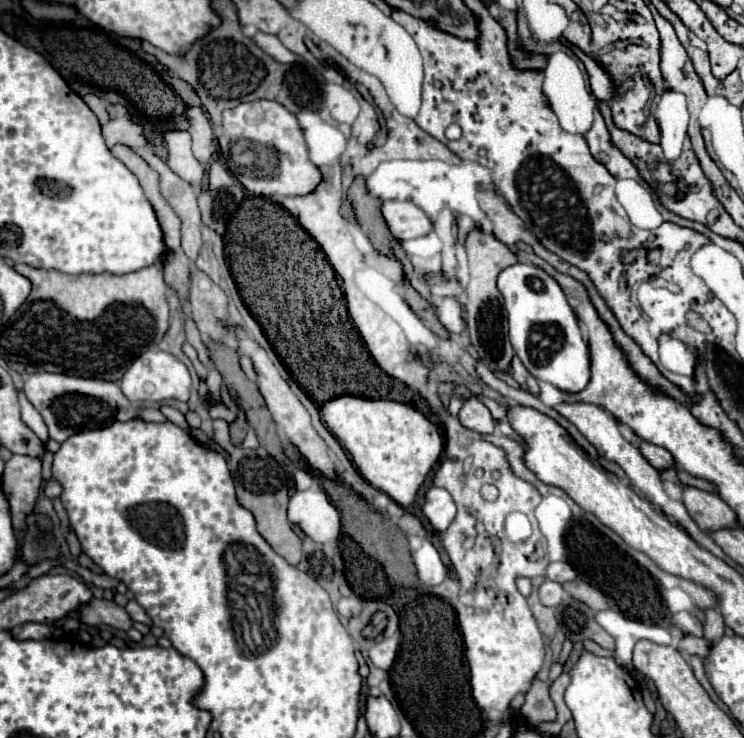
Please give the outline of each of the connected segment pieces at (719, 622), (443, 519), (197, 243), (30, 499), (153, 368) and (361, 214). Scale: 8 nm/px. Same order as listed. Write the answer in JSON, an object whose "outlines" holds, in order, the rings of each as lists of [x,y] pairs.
{"outlines":[[[[707,610],[705,612],[703,632],[705,632],[705,640],[709,640],[711,644],[719,642],[725,636],[725,620],[723,620],[721,612],[717,612],[717,610]]],[[[439,486],[429,488],[429,492],[425,494],[423,514],[429,518],[429,522],[435,530],[445,532],[447,526],[455,518],[455,502],[453,502],[451,494]]],[[[151,142],[145,146],[145,150],[139,152],[147,164],[159,172],[161,176],[161,194],[165,200],[173,206],[173,210],[179,214],[183,226],[181,226],[181,246],[189,260],[197,258],[197,252],[201,248],[201,214],[197,208],[197,196],[189,182],[181,180],[169,166],[163,162],[157,154],[151,150]]],[[[13,456],[5,464],[1,488],[9,500],[13,526],[17,530],[25,526],[25,514],[33,510],[41,482],[41,458]]],[[[155,350],[155,352],[143,352],[139,358],[135,358],[135,362],[127,368],[119,384],[123,394],[133,402],[161,402],[167,398],[177,398],[187,402],[191,390],[191,376],[185,364],[177,360],[173,354]]],[[[357,176],[349,188],[349,200],[353,204],[357,222],[361,224],[361,228],[369,234],[371,242],[375,244],[375,248],[381,254],[391,254],[393,252],[393,238],[391,232],[387,228],[387,222],[381,214],[381,200],[375,198],[367,186],[365,186],[365,178]]]]}

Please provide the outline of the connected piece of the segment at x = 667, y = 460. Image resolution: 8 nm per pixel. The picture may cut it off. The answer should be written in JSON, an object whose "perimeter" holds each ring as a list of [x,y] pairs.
{"perimeter":[[[643,442],[643,444],[641,444],[641,452],[643,452],[643,456],[645,456],[657,470],[675,468],[675,458],[671,458],[671,454],[667,454],[667,450],[663,450],[661,446]]]}

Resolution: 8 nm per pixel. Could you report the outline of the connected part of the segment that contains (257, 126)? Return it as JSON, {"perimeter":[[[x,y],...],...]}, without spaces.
{"perimeter":[[[259,100],[259,102],[245,102],[237,108],[223,112],[223,124],[219,130],[219,146],[229,162],[229,170],[233,176],[255,196],[305,196],[311,194],[311,190],[317,190],[319,182],[323,180],[321,170],[309,160],[303,128],[299,126],[297,118],[285,108],[279,106],[279,102],[271,100]]]}

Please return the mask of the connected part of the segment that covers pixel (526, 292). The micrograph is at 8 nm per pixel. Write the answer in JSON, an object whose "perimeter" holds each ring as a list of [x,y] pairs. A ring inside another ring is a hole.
{"perimeter":[[[513,264],[497,278],[497,288],[505,298],[509,314],[509,336],[515,354],[537,378],[563,392],[579,392],[589,384],[591,360],[589,346],[581,336],[577,316],[567,304],[559,286],[547,286],[547,274],[531,264]]]}

